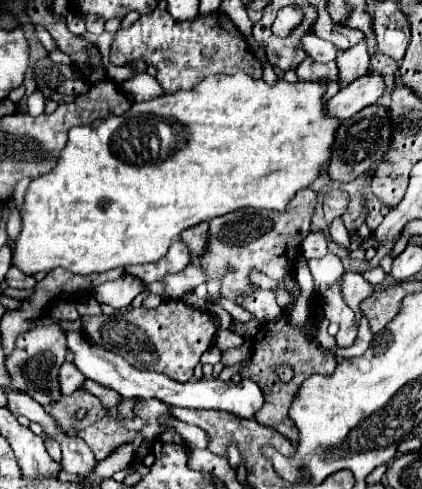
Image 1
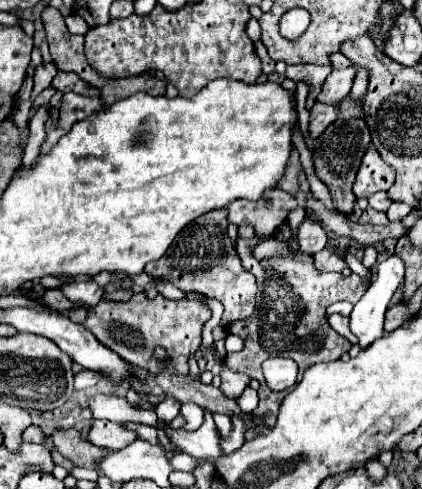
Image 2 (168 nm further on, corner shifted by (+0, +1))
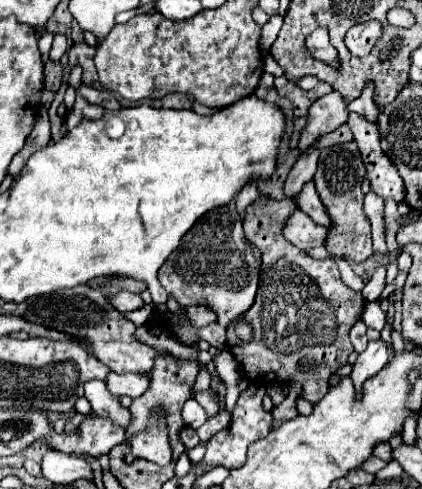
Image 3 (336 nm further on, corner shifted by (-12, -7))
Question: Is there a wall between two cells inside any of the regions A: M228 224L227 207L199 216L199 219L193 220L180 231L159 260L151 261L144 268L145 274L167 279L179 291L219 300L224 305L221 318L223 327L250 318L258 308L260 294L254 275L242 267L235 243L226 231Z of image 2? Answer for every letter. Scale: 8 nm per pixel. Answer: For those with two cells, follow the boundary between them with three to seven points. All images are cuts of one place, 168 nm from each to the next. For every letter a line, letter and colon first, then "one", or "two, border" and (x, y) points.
A: one

